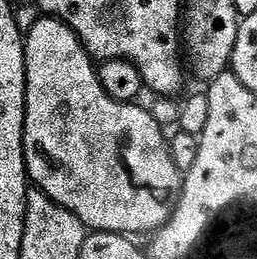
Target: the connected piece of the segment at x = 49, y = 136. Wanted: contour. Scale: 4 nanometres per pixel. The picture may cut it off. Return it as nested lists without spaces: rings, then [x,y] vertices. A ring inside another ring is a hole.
[[[40,16],[39,20],[35,22],[35,26],[26,30],[25,59],[27,60],[27,110],[23,128],[23,150],[25,151],[27,175],[33,182],[34,188],[40,189],[53,203],[65,207],[65,211],[77,215],[77,219],[81,219],[81,223],[86,225],[88,230],[97,233],[150,235],[166,221],[171,220],[175,204],[179,202],[179,195],[183,192],[184,174],[180,173],[177,163],[173,163],[168,134],[166,132],[163,134],[158,119],[149,110],[142,109],[142,104],[109,99],[109,95],[105,95],[105,87],[101,87],[96,62],[87,54],[87,48],[77,39],[77,35],[72,29],[57,17]]]

